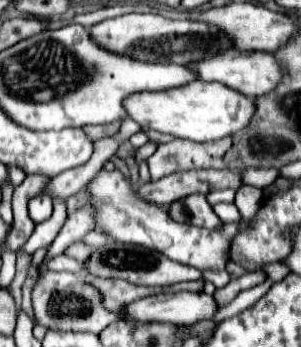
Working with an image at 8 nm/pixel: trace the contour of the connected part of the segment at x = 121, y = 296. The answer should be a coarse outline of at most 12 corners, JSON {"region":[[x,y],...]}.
{"region":[[125,279],[85,281],[101,291],[105,307],[125,309],[157,287],[137,287]]}

